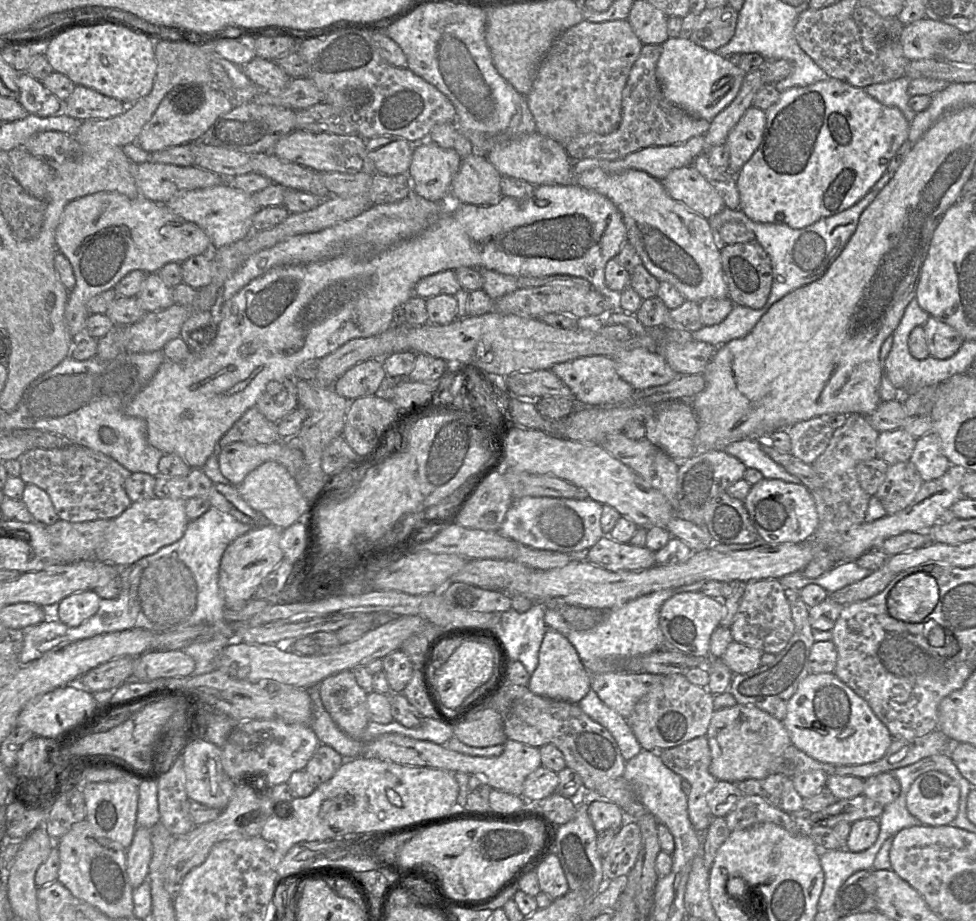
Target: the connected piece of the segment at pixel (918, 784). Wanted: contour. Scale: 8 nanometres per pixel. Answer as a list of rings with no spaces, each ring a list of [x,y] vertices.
[[[928,771],[912,783],[906,806],[922,825],[939,827],[954,821],[959,801],[960,788],[950,776],[939,771]]]

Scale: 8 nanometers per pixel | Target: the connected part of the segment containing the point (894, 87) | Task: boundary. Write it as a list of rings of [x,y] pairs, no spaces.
[[[903,76],[889,82],[872,84],[863,89],[881,104],[898,108],[911,123],[916,115],[909,106],[911,96],[907,92],[911,80]]]

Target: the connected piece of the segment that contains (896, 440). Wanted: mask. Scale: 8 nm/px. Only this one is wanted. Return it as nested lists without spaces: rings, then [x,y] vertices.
[[[904,429],[881,432],[877,439],[877,457],[888,465],[908,461],[917,439]]]

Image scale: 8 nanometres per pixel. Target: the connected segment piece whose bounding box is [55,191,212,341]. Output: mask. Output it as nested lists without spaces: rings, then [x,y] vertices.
[[[97,192],[71,201],[64,209],[55,232],[59,253],[70,261],[76,284],[69,291],[65,309],[65,321],[75,341],[85,337],[85,326],[90,316],[89,300],[114,286],[128,273],[140,270],[147,274],[158,272],[171,262],[182,263],[191,256],[211,253],[212,246],[208,235],[196,224],[184,220],[173,213],[166,204],[151,201],[142,195],[130,199],[117,192]]]

